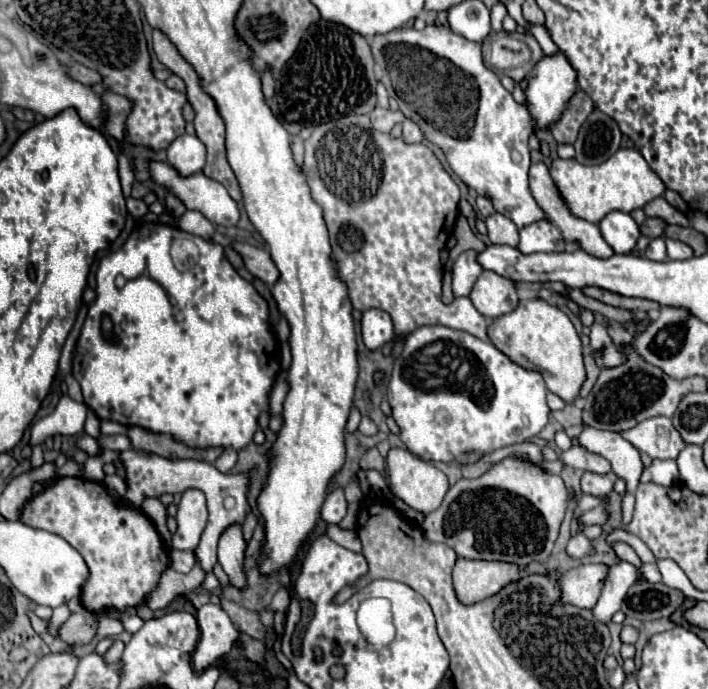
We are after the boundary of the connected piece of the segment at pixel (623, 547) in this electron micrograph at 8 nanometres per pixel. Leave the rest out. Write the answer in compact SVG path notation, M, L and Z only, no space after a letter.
M615 541L611 544L615 553L625 561L629 561L633 563L633 565L637 568L641 567L642 562L633 550L633 548L625 542Z

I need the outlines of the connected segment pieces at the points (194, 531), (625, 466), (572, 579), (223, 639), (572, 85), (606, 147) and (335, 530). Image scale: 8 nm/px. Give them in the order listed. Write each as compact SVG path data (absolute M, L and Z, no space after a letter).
M189 488L183 492L175 520L179 526L173 534L173 548L195 550L207 524L207 504L199 488Z
M589 426L583 428L577 442L585 450L607 458L611 462L613 472L625 480L627 490L623 494L621 508L623 508L623 526L629 524L631 516L633 516L633 508L635 508L635 488L637 488L639 476L643 472L639 450L635 450L631 442L623 440L621 434L597 430L597 428L589 428Z
M583 564L559 576L559 590L563 592L563 602L591 610L601 594L605 572L607 566L603 564Z
M205 604L197 610L197 624L201 638L193 654L193 668L195 672L203 672L229 654L239 632L231 624L225 610L215 604Z
M563 52L555 54L555 56L543 56L541 62L535 64L533 72L529 74L529 88L525 90L527 102L529 102L529 112L537 122L537 128L549 128L555 120L561 118L567 100L571 98L571 94L577 90L577 76L575 70L571 68L571 64L567 62L567 58L563 56Z
M593 110L583 122L575 146L575 160L581 164L601 164L619 150L621 130L611 116Z
M329 524L329 526L327 526L327 534L329 534L329 538L331 538L333 542L341 544L343 548L347 548L347 550L351 550L351 552L361 552L361 540L359 540L357 532L353 532L353 530L341 530L339 526Z

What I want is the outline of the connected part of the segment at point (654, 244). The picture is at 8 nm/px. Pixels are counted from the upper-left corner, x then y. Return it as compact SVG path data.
M653 238L645 250L645 258L649 260L657 260L663 262L667 260L667 252L665 252L665 240L663 238Z

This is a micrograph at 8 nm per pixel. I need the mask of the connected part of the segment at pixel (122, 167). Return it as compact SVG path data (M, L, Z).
M123 152L119 154L119 178L121 178L123 194L125 194L125 198L127 198L129 192L131 192L131 184L133 184L133 170L131 170L129 158L127 158Z

